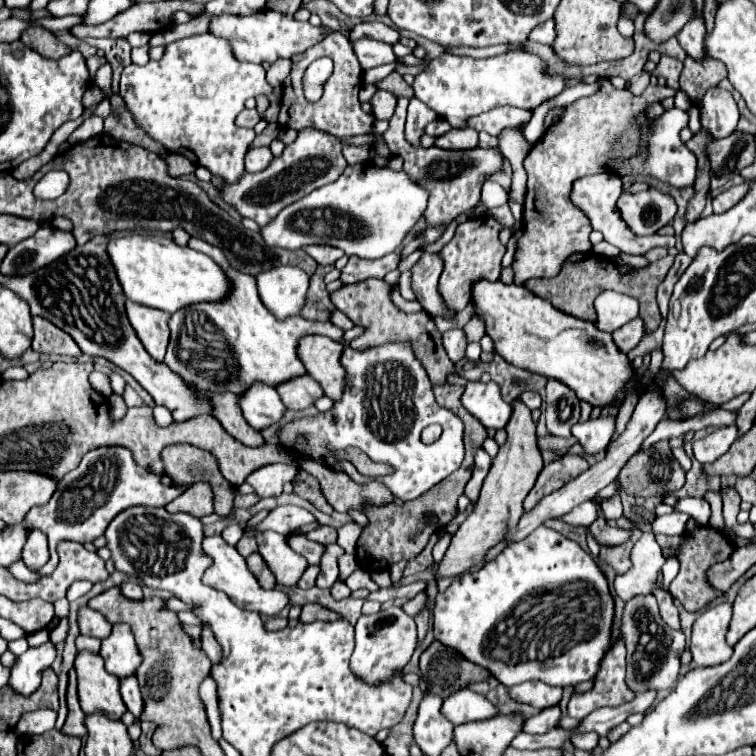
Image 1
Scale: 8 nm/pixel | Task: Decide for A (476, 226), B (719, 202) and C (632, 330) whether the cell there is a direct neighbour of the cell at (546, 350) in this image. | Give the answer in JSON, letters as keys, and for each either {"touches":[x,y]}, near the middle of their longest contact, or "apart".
{"A":{"touches":[475,283]},"B":"apart","C":{"touches":[616,344]}}

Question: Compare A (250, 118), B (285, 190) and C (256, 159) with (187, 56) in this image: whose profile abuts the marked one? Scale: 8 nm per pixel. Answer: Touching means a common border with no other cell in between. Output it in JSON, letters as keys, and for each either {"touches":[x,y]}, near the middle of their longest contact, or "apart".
{"A":{"touches":[237,124]},"B":{"touches":[236,181]},"C":{"touches":[244,160]}}

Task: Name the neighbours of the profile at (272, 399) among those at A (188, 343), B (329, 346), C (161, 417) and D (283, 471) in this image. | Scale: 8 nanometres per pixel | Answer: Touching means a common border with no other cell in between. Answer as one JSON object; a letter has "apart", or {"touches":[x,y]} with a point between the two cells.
{"A":{"touches":[258,382]},"B":"apart","C":"apart","D":"apart"}

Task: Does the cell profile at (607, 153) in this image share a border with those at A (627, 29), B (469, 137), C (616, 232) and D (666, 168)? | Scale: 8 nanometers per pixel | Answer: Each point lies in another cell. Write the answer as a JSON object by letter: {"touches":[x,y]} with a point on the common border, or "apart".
{"A":"apart","B":"apart","C":{"touches":[575,204]},"D":{"touches":[636,134]}}

